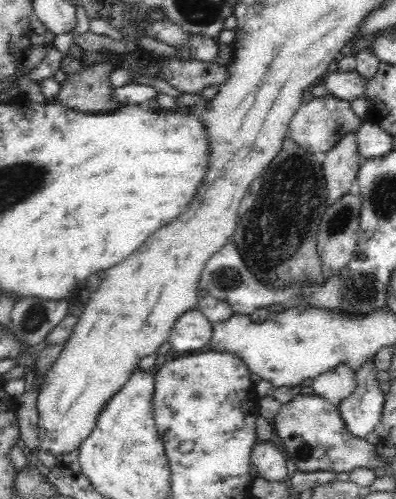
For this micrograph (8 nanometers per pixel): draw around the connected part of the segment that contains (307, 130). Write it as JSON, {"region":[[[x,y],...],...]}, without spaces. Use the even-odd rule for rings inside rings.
{"region":[[[328,92],[325,96],[313,97],[299,106],[288,126],[287,135],[304,150],[322,156],[332,150],[346,134],[356,133],[362,124],[363,120],[357,116],[349,101],[341,100]]]}

